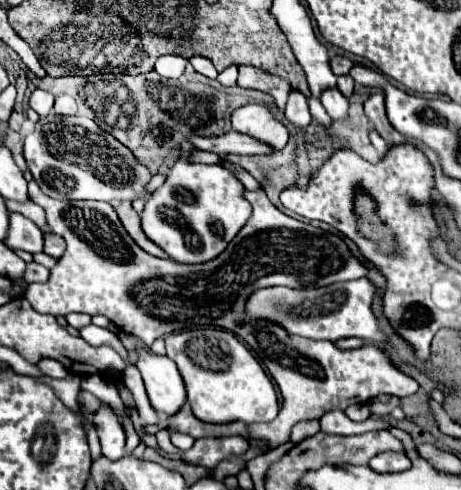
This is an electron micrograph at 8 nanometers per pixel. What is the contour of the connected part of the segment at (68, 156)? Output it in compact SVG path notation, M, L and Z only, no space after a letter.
M49 114L41 118L35 124L35 130L25 136L23 140L23 154L27 160L27 166L35 178L35 182L41 186L41 190L57 200L147 200L151 196L145 186L151 180L151 172L147 166L143 166L135 156L131 156L131 150L123 146L119 140L115 140L111 134L101 130L91 118L87 116L57 116Z

